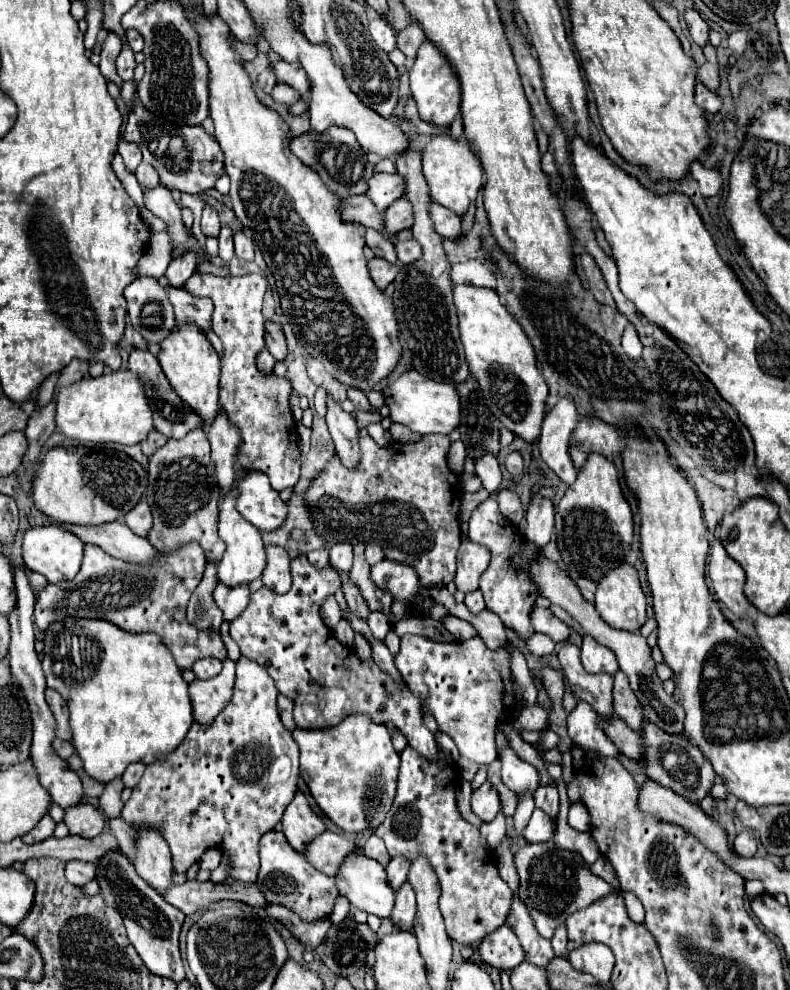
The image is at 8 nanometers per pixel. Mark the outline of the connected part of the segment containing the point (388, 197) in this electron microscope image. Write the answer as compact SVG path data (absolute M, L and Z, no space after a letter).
M374 173L372 179L368 179L366 197L376 205L378 211L386 211L390 203L394 203L404 193L404 181L398 173Z

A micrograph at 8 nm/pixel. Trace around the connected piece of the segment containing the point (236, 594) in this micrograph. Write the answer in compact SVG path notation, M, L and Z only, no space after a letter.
M218 583L214 589L214 603L224 613L226 621L236 619L246 609L248 599L248 587L224 587L224 583Z

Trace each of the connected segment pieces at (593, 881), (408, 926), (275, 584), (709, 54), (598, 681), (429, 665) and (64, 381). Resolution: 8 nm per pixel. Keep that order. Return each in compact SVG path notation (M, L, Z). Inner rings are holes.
M554 841L538 843L538 845L526 845L524 851L514 853L514 863L520 875L520 895L536 923L536 929L546 939L552 939L554 931L580 907L588 907L588 903L594 903L600 899L600 895L612 893L612 887L594 875L590 867L578 865L570 851L560 851Z
M406 883L396 893L396 905L394 905L390 919L392 919L396 931L412 933L414 931L414 917L416 917L416 897L414 897L410 883Z
M268 545L266 555L268 555L268 565L262 575L264 585L278 595L288 593L292 585L292 577L290 577L290 557L286 549L278 545Z
M708 43L704 45L704 55L706 55L706 63L698 69L698 81L704 83L710 91L718 89L718 61L716 61L716 49Z
M562 643L558 651L560 667L572 687L572 693L580 699L592 705L592 709L608 717L612 715L612 677L604 673L588 673L584 671L580 663L580 649L574 643Z
M404 635L400 639L400 653L394 657L394 663L398 671L402 673L408 687L420 695L422 699L422 711L424 715L432 715L438 723L438 729L448 733L460 755L474 763L490 765L494 761L496 753L496 731L500 725L500 717L514 717L516 713L516 687L514 677L510 671L510 653L506 649L488 649L486 643L480 639L480 635L464 639L464 641L452 641L452 643L440 643L434 639L426 639L422 635Z
M74 359L72 363L68 363L68 365L66 365L66 369L62 371L62 377L58 379L58 383L56 383L56 385L60 387L60 385L70 385L70 383L80 381L80 379L88 373L90 365L92 365L90 361L86 361L86 363L84 363L84 361L80 361L80 359Z

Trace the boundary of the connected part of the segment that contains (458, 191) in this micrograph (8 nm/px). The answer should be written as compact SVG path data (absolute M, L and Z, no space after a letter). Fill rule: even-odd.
M448 133L434 135L422 151L422 167L432 201L450 209L458 217L464 217L464 213L470 211L470 205L476 203L476 195L482 189L482 167L468 143L454 141Z

